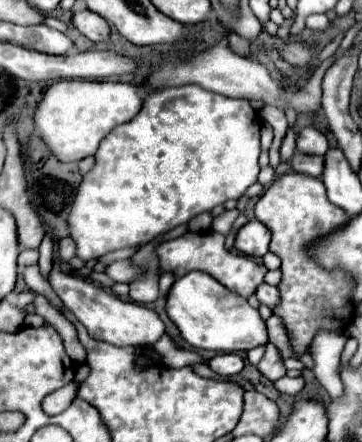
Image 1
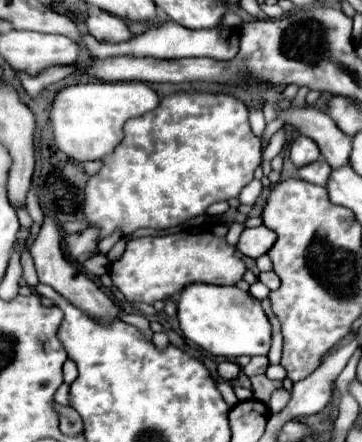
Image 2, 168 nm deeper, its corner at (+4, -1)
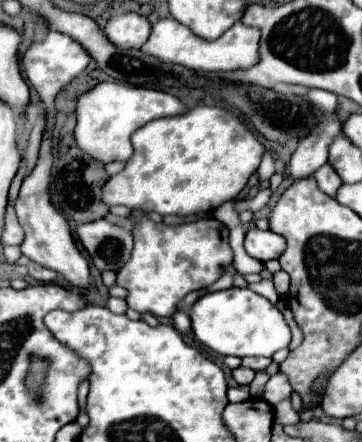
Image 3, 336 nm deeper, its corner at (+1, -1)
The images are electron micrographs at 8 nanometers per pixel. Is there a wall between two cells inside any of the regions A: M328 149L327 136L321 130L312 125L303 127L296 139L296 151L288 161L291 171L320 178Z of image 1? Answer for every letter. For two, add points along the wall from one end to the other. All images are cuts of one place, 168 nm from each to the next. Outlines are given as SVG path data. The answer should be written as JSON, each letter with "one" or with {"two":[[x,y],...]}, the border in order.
{"A":{"two":[[296,151],[299,150],[302,153],[323,156]]}}

